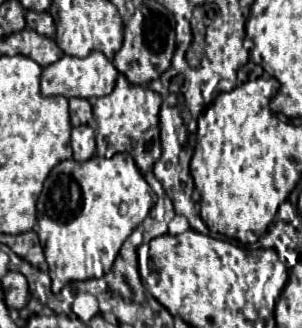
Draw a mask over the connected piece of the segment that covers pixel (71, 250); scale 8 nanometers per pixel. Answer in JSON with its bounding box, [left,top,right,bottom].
[37,152,155,294]

